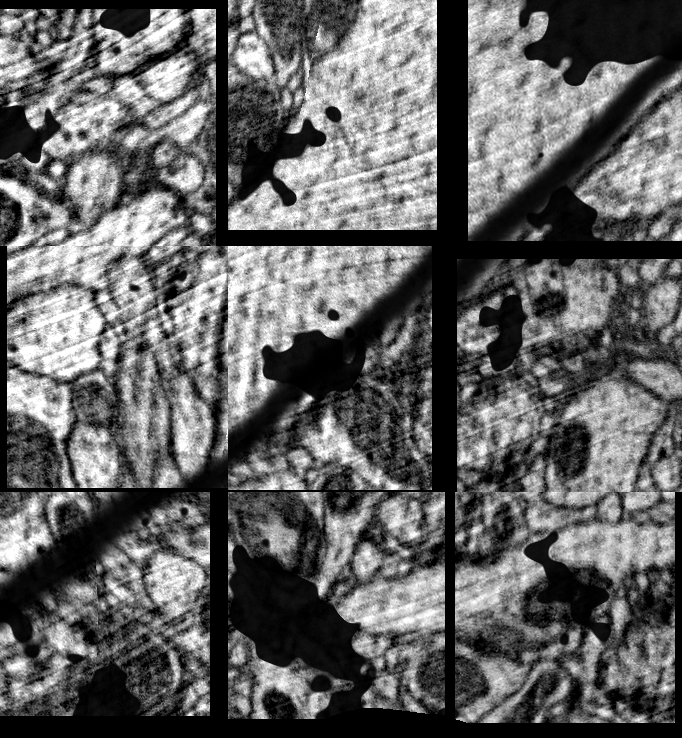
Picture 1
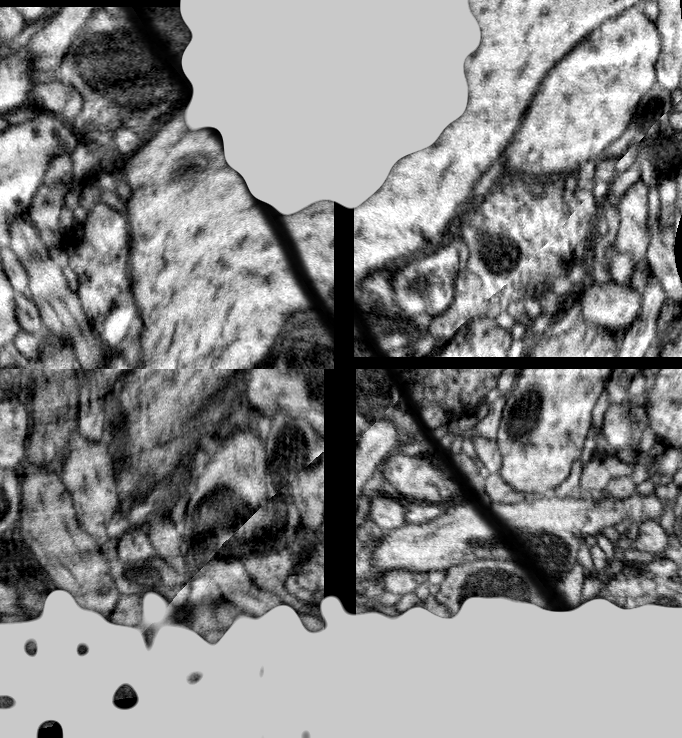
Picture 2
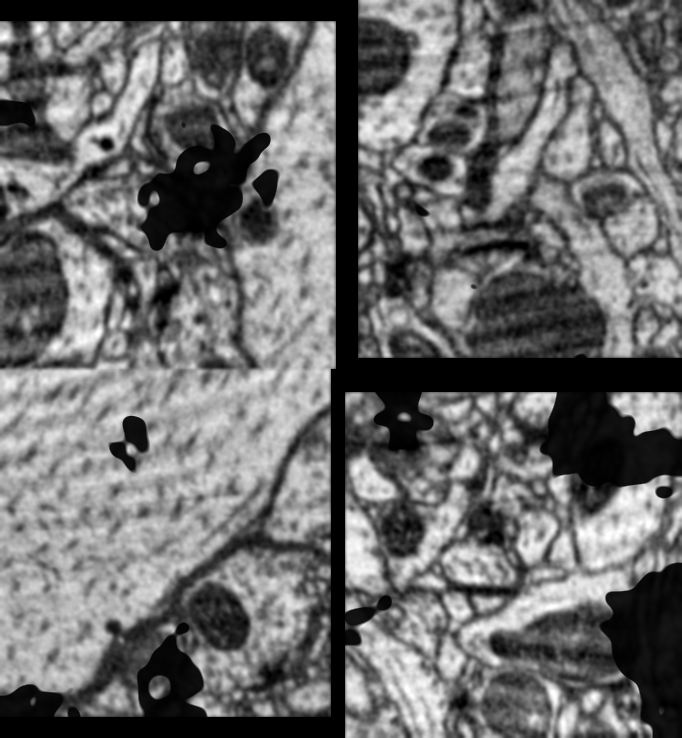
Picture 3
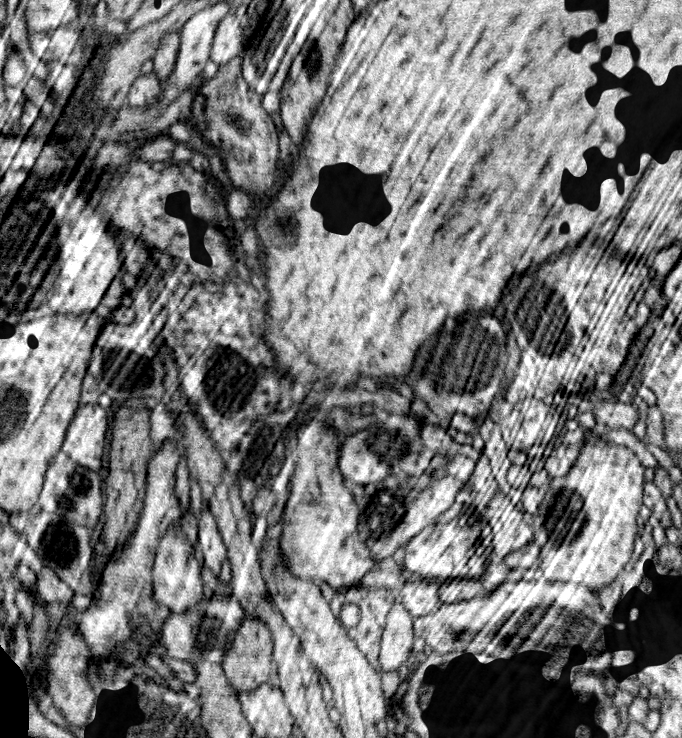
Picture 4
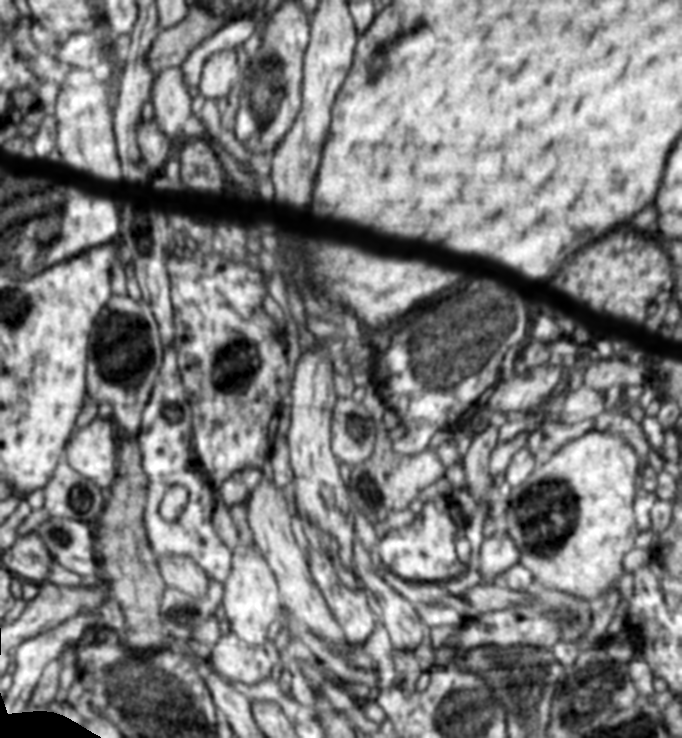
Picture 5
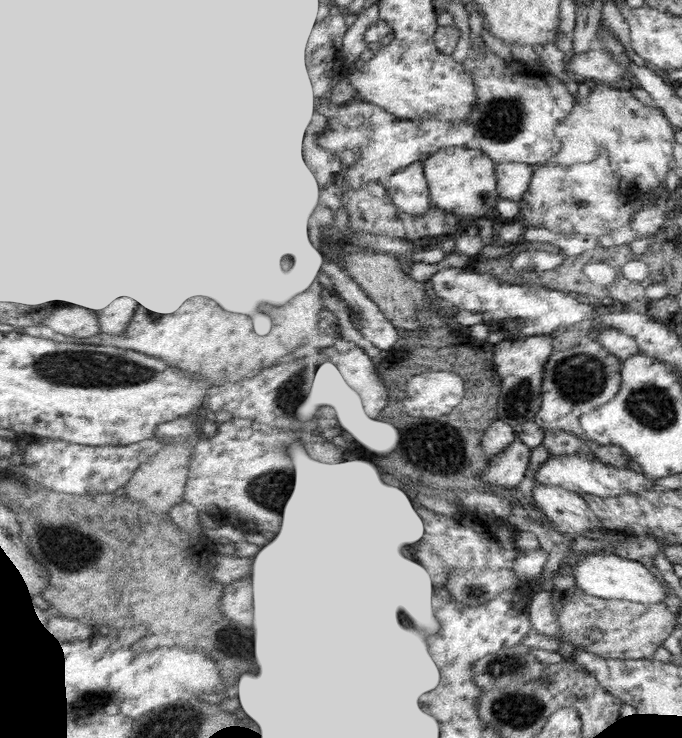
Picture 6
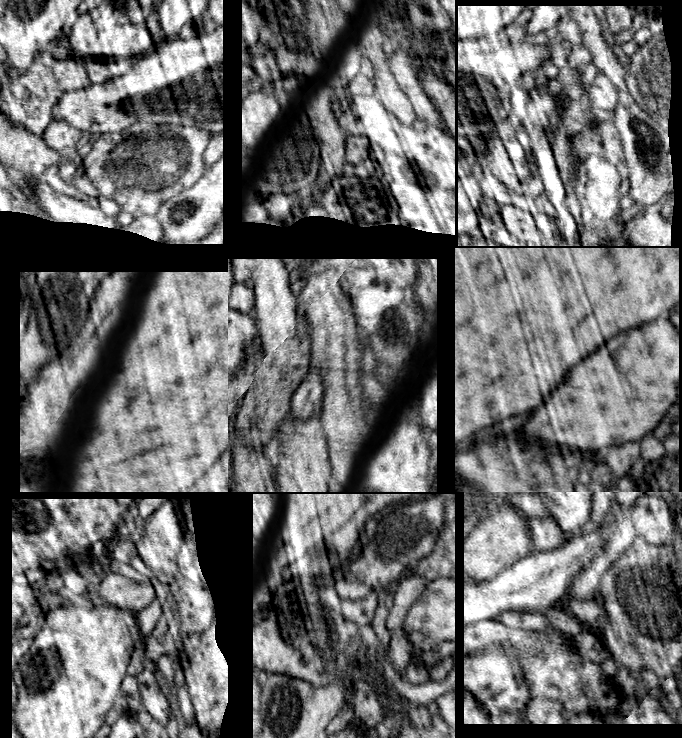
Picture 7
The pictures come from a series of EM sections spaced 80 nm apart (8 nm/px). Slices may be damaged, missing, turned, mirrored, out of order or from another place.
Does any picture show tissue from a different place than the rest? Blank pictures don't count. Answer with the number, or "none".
6

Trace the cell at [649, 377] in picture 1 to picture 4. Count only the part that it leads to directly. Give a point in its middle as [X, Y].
[614, 415]

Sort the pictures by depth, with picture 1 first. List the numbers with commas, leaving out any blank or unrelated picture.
1, 2, 7, 3, 4, 5

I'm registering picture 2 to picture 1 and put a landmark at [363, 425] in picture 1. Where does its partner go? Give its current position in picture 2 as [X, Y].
[314, 375]

